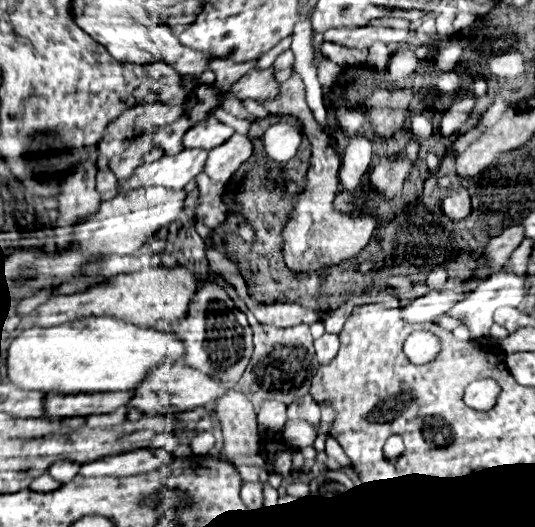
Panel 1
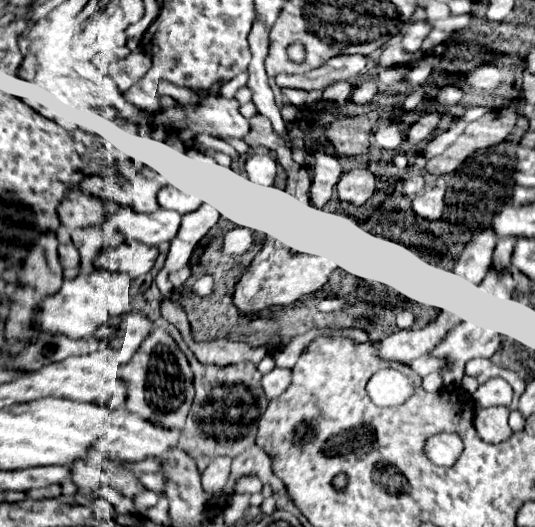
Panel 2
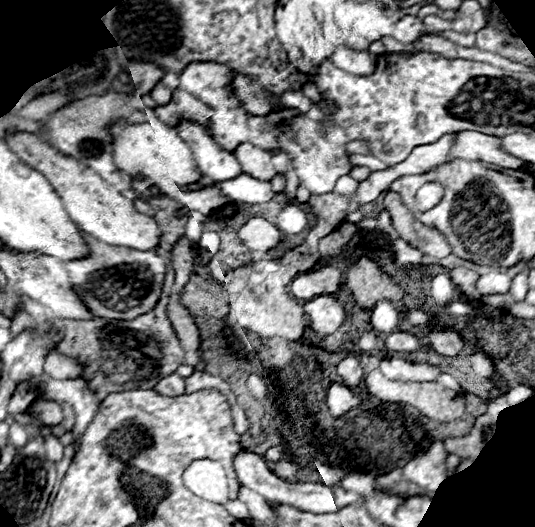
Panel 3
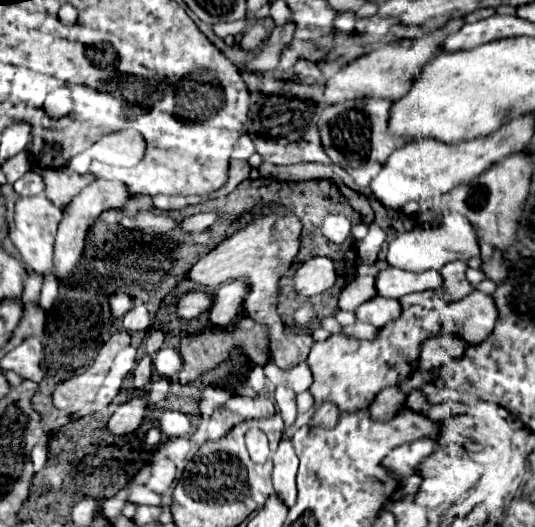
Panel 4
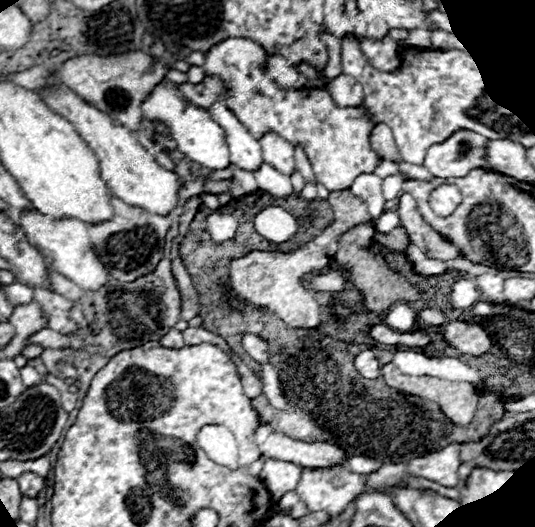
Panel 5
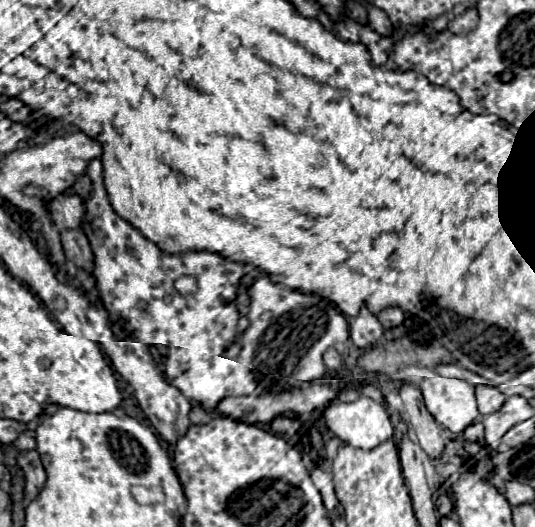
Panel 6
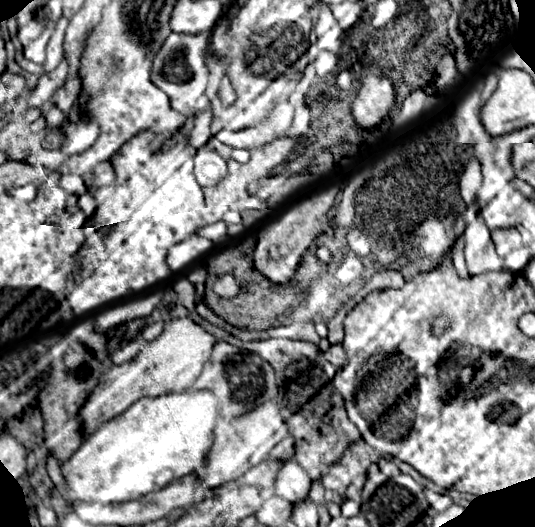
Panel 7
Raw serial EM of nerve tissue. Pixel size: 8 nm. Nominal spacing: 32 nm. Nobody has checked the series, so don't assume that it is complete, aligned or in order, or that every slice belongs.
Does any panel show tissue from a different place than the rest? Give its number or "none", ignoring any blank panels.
6

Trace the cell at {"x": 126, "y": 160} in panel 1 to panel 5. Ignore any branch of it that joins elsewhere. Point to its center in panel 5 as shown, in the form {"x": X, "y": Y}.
{"x": 207, "y": 93}

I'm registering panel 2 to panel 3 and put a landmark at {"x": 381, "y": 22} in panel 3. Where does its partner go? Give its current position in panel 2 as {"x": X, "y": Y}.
{"x": 112, "y": 26}

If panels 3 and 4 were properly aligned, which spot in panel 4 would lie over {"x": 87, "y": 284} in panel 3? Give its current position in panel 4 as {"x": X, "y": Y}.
{"x": 365, "y": 109}

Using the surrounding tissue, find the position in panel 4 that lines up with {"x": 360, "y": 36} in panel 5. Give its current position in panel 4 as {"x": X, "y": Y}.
{"x": 433, "y": 446}

